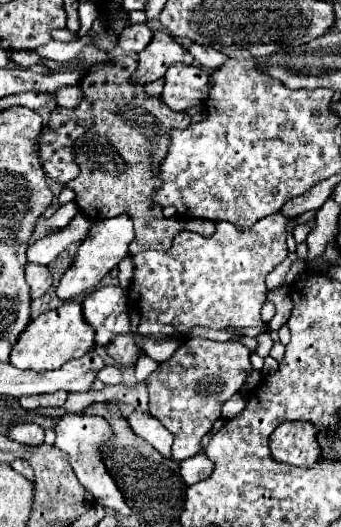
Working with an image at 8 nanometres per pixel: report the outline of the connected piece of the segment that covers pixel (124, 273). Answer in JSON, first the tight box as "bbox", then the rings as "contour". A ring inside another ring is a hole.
{"bbox":[117,257,133,289],"contour":[[[123,257],[117,267],[119,267],[119,285],[123,289],[129,289],[131,281],[133,281],[133,261],[131,261],[131,257]]]}

